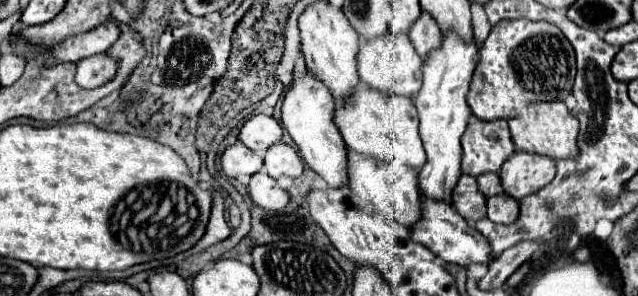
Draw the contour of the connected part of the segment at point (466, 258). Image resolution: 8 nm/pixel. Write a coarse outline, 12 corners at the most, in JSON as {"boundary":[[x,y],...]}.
{"boundary":[[429,205],[408,228],[439,259],[469,267],[491,261],[489,241],[455,209]]}

